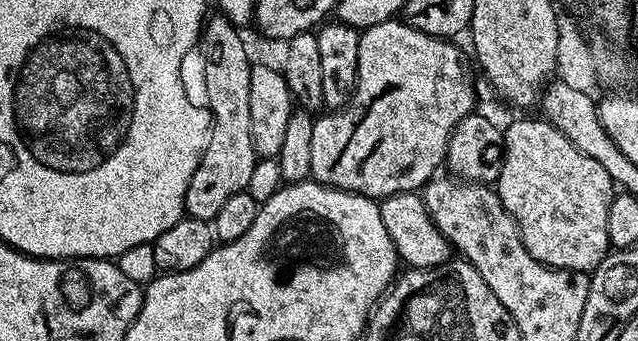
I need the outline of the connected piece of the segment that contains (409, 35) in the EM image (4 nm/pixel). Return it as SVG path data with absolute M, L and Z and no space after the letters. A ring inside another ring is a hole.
M392 18L381 22L377 26L369 26L368 28L362 29L361 35L359 37L359 57L357 58L357 82L355 83L355 92L351 96L351 100L344 108L337 108L331 111L328 111L327 116L320 115L316 119L315 125L313 126L313 142L311 143L311 161L313 166L311 167L310 179L315 180L319 184L326 184L329 188L340 188L346 192L356 192L362 196L369 196L372 200L376 202L382 202L386 196L392 196L393 194L401 194L402 192L419 192L420 189L426 185L427 181L432 179L444 167L446 158L447 158L447 143L451 137L451 131L455 129L461 122L461 118L472 115L476 111L475 108L475 88L471 85L471 76L467 73L467 68L463 65L463 56L459 53L459 48L455 45L455 42L452 42L450 39L441 37L441 36L430 36L425 34L421 30L417 30L413 26L409 26L402 19Z

